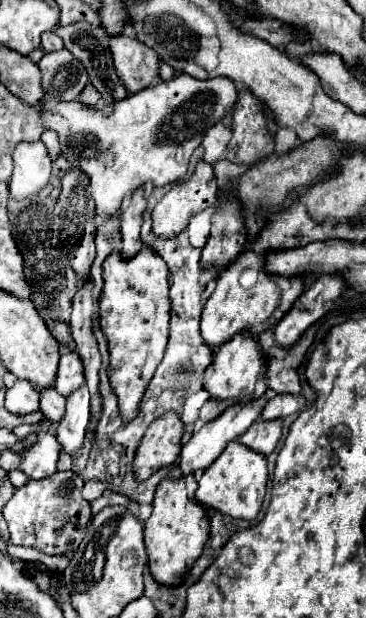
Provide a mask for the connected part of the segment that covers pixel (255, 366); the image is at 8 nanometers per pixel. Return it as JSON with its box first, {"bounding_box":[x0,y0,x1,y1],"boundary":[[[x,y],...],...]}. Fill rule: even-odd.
{"bounding_box":[203,333,265,401],"boundary":[[[237,333],[237,337],[229,339],[221,345],[211,365],[205,371],[203,385],[215,399],[231,399],[231,401],[251,401],[255,383],[261,381],[261,373],[265,373],[265,365],[261,365],[261,345],[257,337],[249,337],[249,333]]]}

